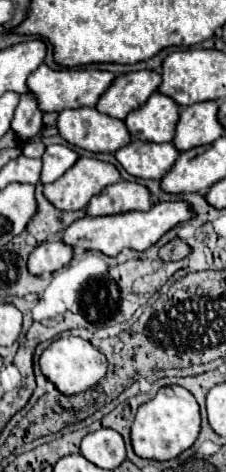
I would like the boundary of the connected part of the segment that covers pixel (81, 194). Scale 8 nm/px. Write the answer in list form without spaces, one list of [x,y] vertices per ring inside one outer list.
[[[79,158],[59,180],[43,186],[43,196],[59,210],[83,210],[91,196],[119,180],[119,170],[113,164]]]

